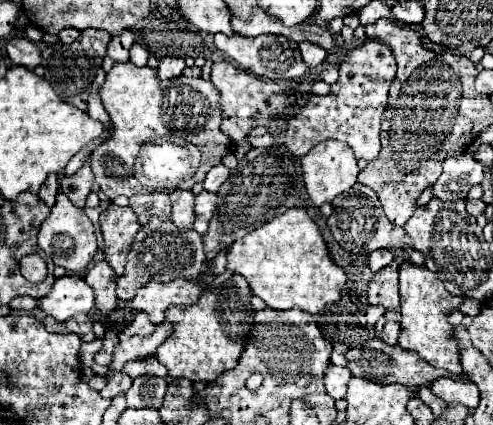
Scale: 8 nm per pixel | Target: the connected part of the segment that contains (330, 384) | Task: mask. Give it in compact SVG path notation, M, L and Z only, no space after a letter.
M331 365L325 373L325 389L333 399L343 399L345 397L345 387L351 379L351 371L345 367L335 367Z

